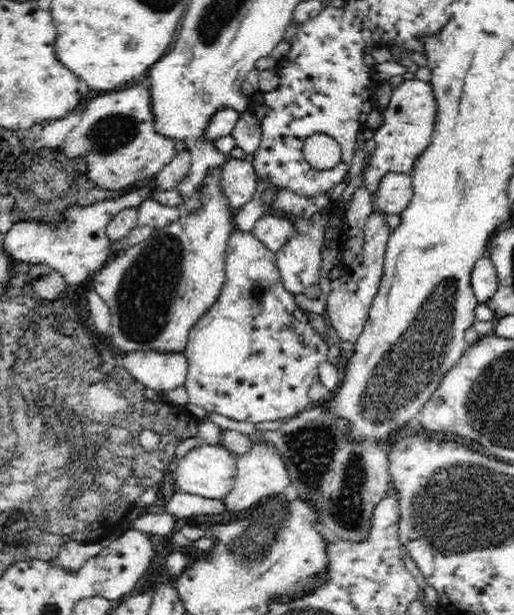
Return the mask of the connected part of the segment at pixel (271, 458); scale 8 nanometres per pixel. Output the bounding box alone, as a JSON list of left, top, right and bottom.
[221,436,290,515]

